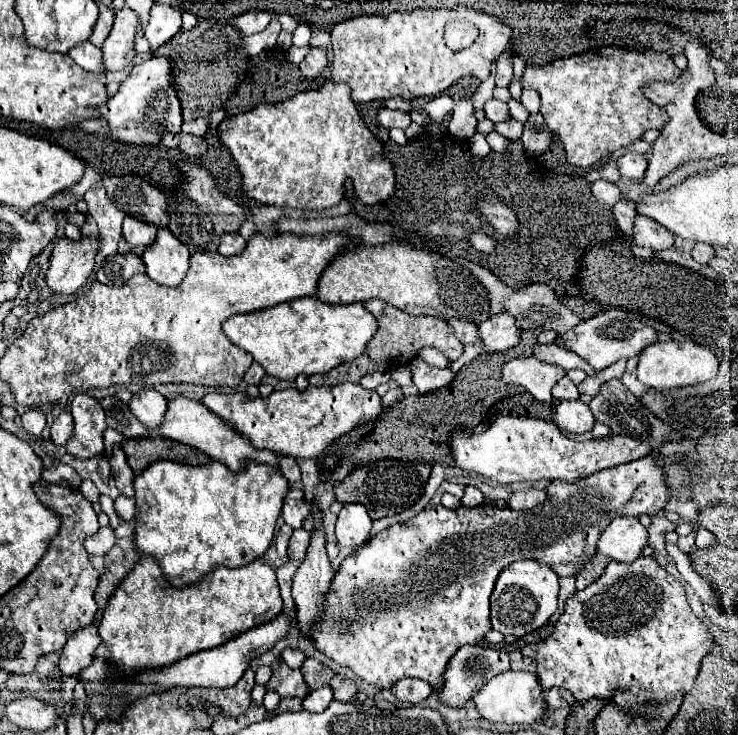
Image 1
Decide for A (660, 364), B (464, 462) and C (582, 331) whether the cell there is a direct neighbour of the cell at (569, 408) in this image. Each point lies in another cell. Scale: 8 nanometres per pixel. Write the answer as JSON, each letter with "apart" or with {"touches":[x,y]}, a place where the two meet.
{"A":"apart","B":{"touches":[556,424]},"C":"apart"}

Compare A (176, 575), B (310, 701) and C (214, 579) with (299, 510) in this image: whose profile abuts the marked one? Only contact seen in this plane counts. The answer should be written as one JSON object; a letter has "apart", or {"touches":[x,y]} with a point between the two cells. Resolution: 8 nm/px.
{"A":{"touches":[282,501]},"B":"apart","C":"apart"}

